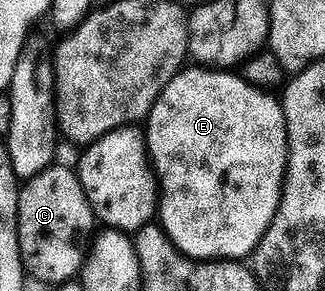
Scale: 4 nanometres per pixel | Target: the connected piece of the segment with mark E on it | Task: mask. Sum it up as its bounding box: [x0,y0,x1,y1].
[145,66,287,260]

